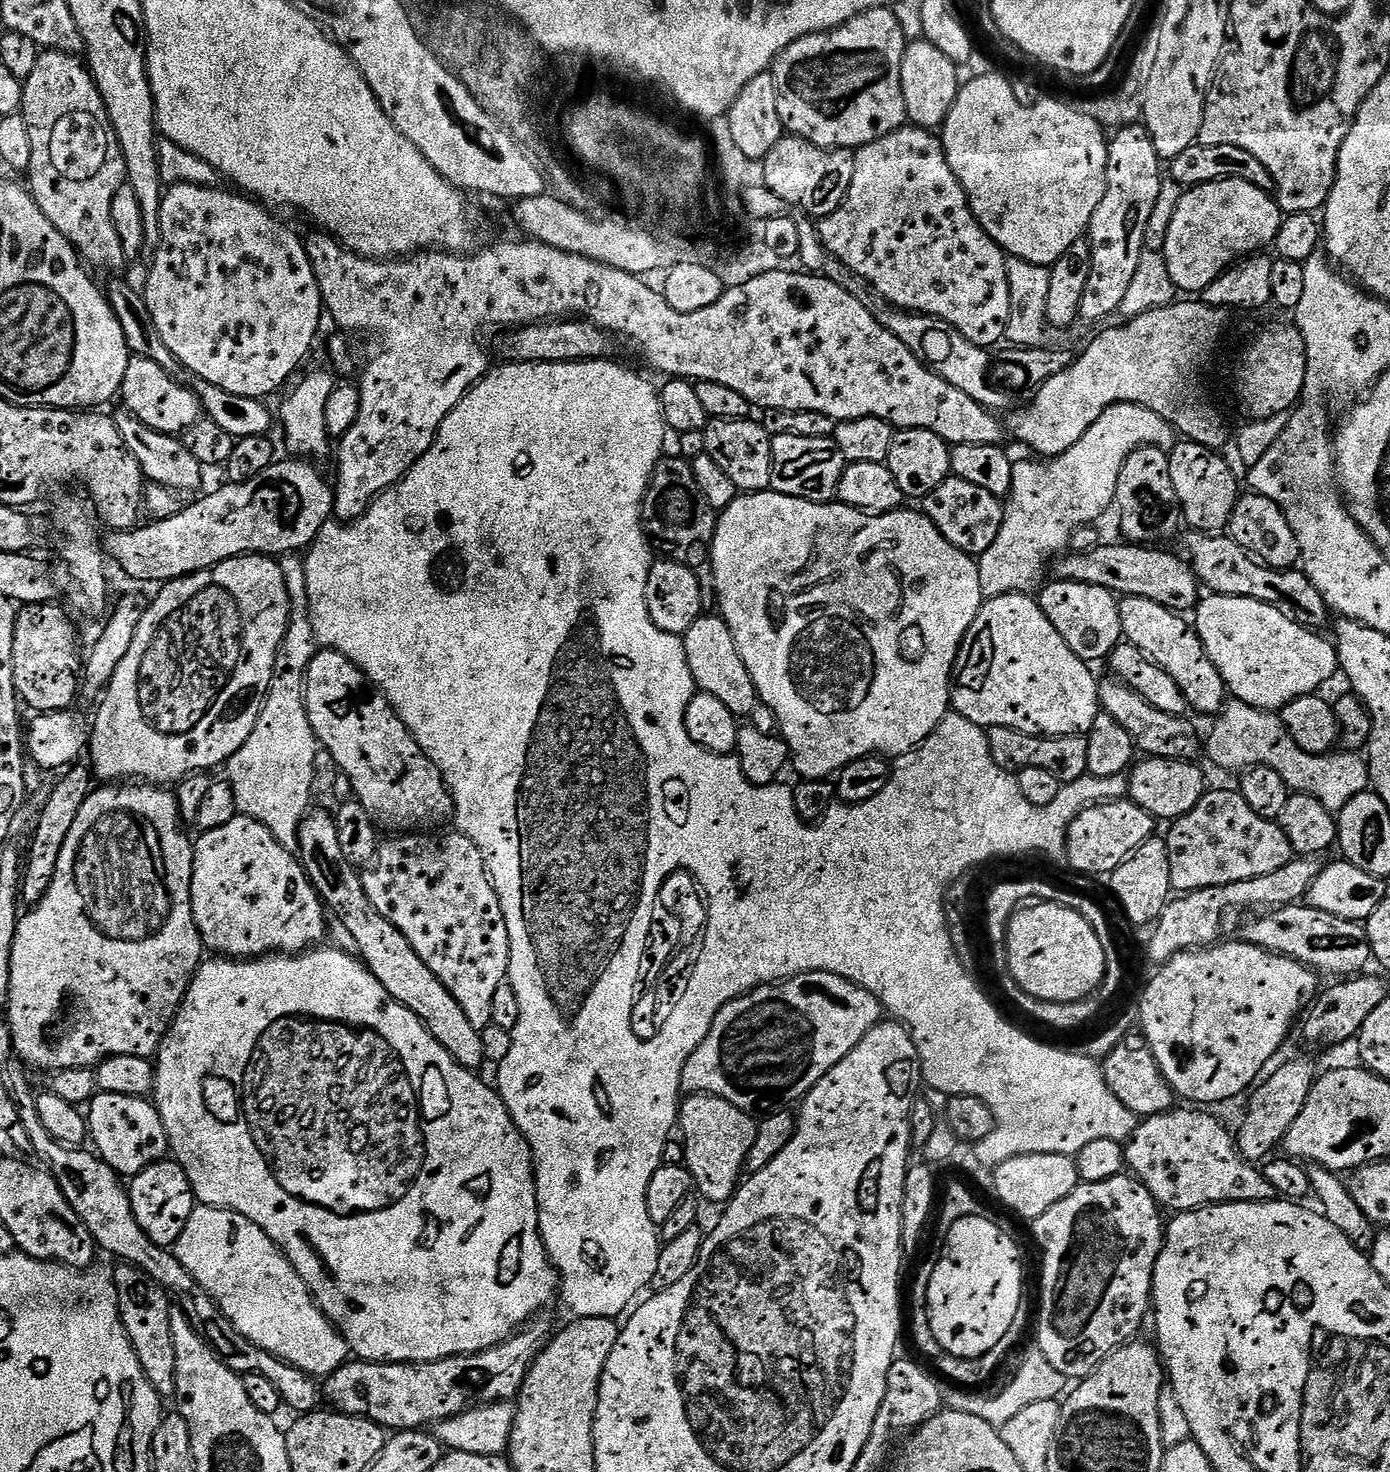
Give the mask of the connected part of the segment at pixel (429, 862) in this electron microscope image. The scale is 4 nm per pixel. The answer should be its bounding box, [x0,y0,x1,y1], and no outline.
[363,831,510,1030]

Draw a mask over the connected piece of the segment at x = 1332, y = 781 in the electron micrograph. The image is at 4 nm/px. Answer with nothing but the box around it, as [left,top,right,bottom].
[1206,698,1369,814]

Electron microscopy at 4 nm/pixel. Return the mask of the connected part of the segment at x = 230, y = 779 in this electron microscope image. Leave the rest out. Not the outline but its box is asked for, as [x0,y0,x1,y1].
[226,554,318,850]

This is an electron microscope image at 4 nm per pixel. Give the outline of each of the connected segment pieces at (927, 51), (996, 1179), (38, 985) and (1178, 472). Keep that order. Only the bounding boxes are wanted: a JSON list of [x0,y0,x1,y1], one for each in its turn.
[[900,40,962,130],[991,1154,1082,1222],[6,782,206,1074],[1168,439,1241,534]]

